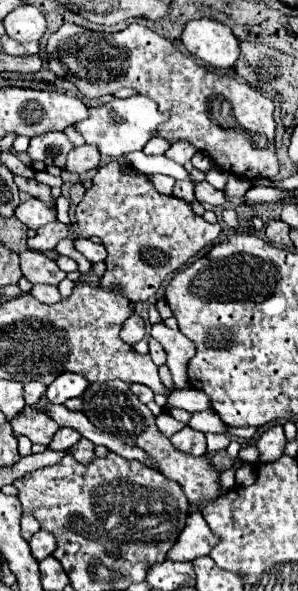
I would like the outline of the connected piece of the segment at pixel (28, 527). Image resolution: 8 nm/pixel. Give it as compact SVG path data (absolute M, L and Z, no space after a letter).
M23 514L21 516L21 536L25 538L25 540L29 540L37 530L39 530L41 526L39 526L39 522L33 518L33 514Z

